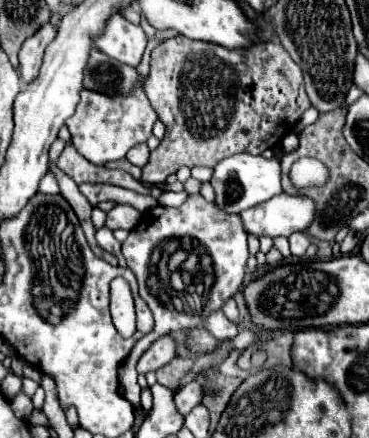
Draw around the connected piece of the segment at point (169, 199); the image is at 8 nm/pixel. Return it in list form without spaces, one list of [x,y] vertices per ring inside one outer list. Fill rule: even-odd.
[[[180,191],[180,193],[162,193],[162,195],[158,197],[158,203],[160,203],[160,205],[166,205],[166,207],[176,207],[176,205],[180,205],[186,197],[188,197],[188,193],[184,193],[184,191]]]

